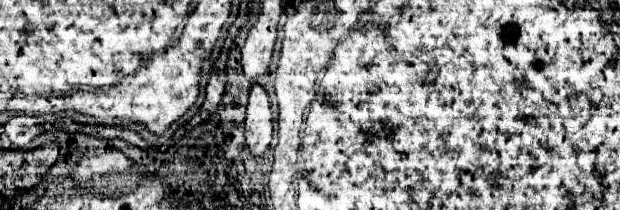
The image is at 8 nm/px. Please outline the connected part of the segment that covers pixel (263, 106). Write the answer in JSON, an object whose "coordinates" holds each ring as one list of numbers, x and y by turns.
{"coordinates":[[260,84,250,88,246,110,246,142,254,156,262,156,272,138,272,110,268,94]]}

